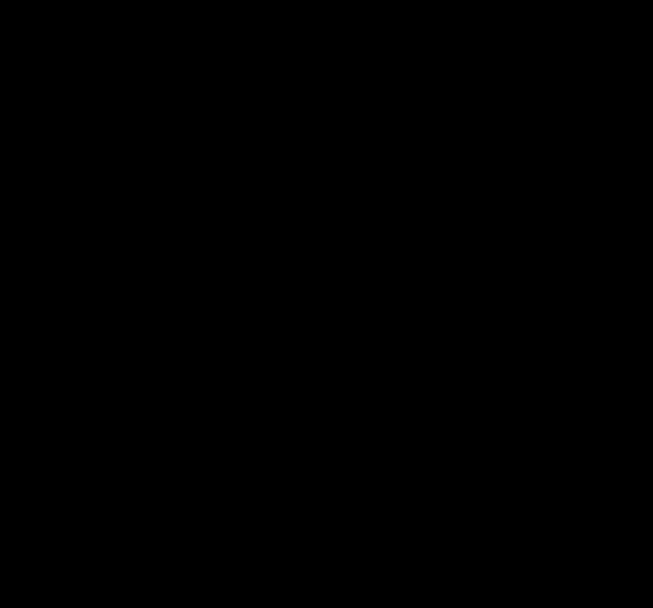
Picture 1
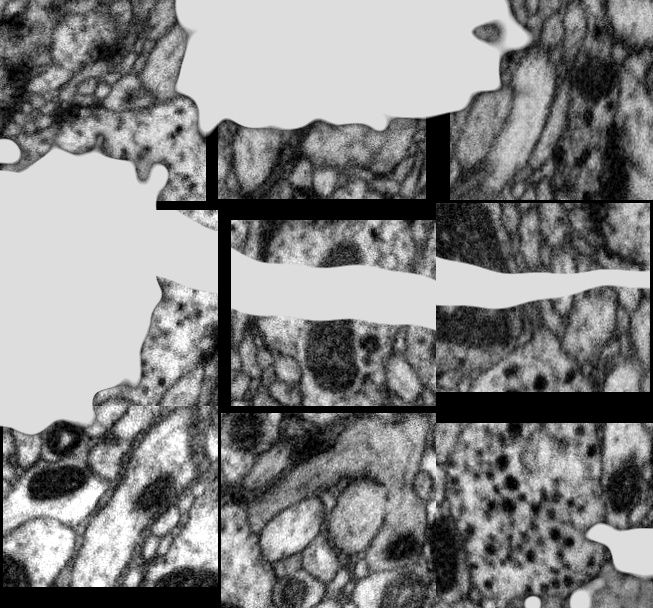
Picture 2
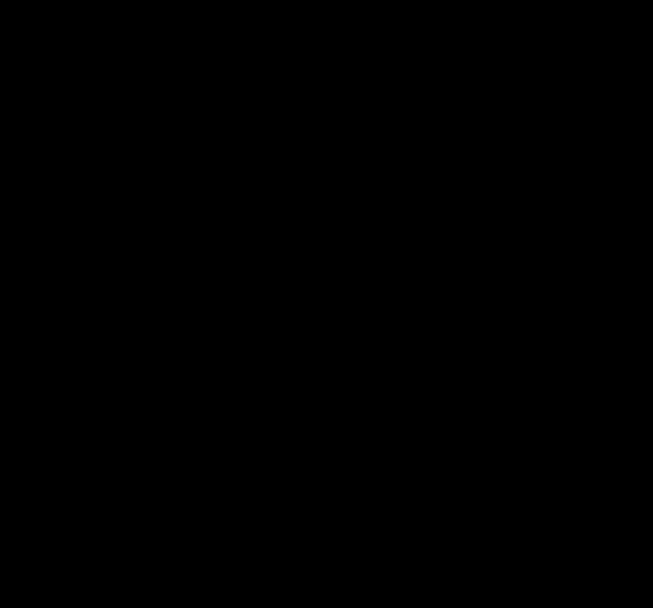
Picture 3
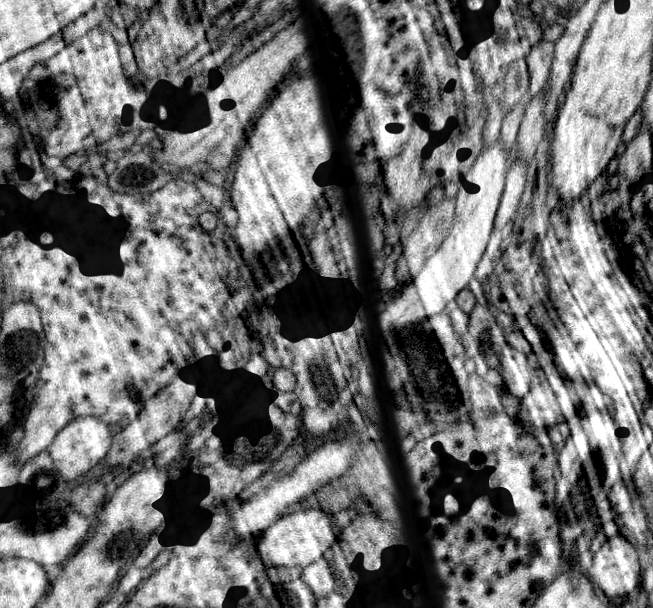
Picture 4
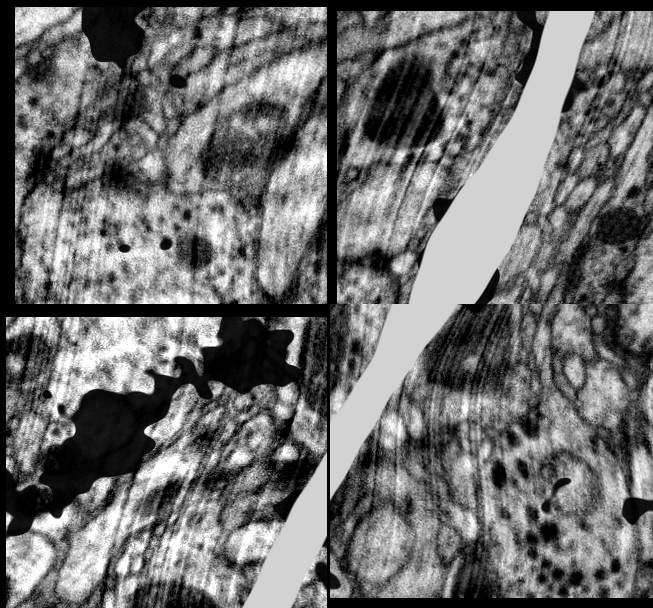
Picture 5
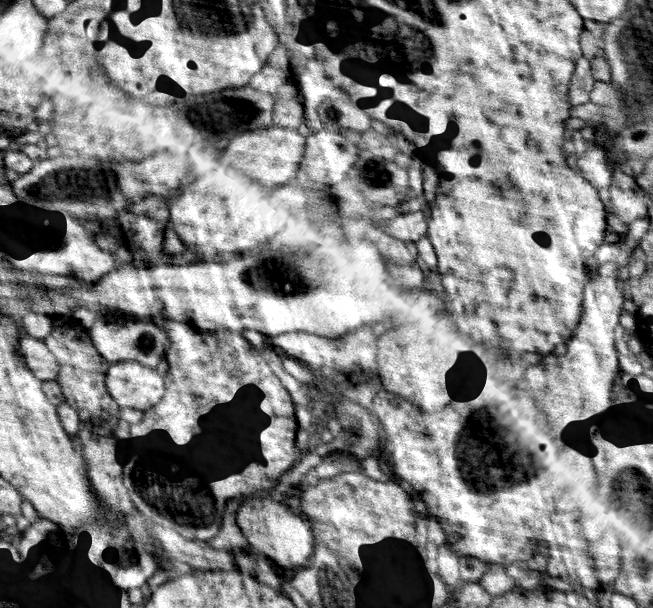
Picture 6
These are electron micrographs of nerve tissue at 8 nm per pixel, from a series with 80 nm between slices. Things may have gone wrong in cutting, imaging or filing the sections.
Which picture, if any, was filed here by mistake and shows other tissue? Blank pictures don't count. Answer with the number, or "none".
6

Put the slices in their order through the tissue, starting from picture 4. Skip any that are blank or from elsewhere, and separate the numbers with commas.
4, 2, 5

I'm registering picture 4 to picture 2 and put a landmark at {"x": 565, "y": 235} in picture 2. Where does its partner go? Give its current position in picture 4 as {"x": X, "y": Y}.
{"x": 523, "y": 346}

